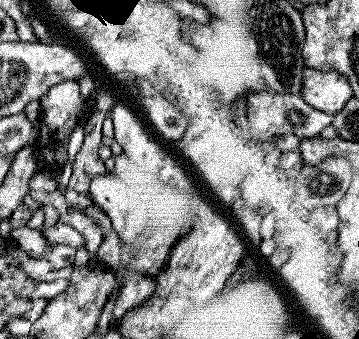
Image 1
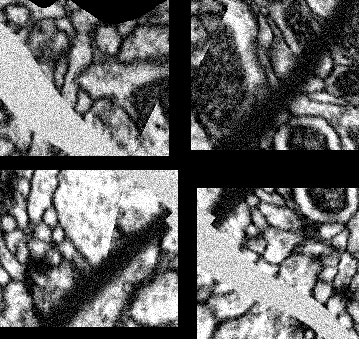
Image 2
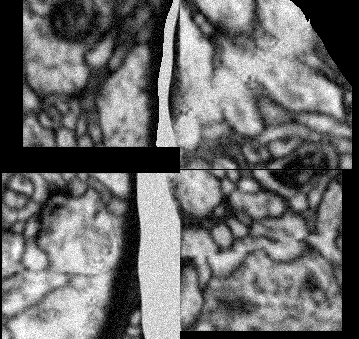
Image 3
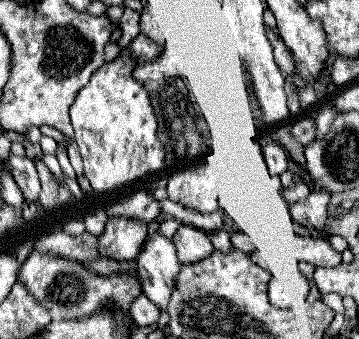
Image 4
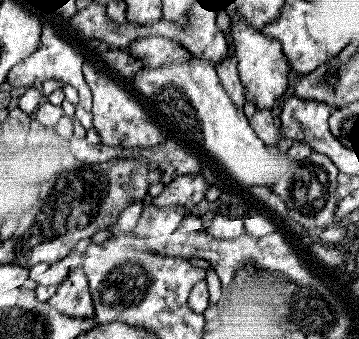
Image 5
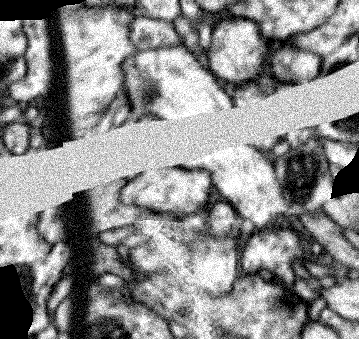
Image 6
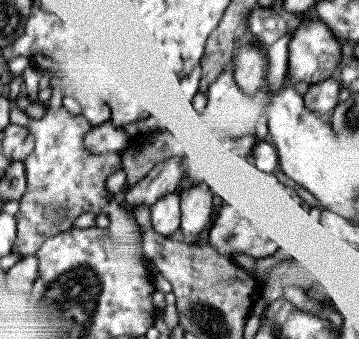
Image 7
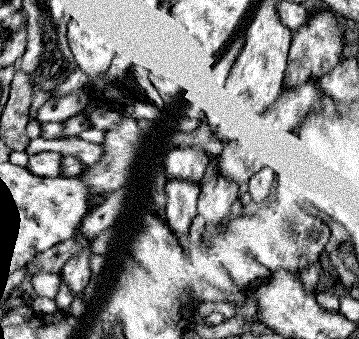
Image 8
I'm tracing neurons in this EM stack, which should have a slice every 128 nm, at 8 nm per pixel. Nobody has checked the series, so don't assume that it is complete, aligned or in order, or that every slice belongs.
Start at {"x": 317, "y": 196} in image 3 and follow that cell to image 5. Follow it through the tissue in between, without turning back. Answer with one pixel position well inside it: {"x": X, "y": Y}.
{"x": 347, "y": 184}

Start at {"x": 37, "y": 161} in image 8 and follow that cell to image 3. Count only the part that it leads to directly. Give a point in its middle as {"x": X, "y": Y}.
{"x": 19, "y": 183}

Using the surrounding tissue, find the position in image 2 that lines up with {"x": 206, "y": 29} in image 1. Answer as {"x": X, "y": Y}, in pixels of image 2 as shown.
{"x": 248, "y": 22}

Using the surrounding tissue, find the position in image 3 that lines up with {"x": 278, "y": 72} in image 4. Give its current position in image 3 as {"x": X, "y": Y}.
{"x": 212, "y": 67}

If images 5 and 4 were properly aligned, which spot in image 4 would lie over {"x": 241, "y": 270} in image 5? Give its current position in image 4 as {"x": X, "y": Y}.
{"x": 182, "y": 280}

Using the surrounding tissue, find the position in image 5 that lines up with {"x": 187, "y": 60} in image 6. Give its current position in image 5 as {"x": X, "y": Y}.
{"x": 222, "y": 90}

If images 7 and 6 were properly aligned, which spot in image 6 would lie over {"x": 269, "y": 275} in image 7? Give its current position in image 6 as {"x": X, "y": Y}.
{"x": 301, "y": 292}

